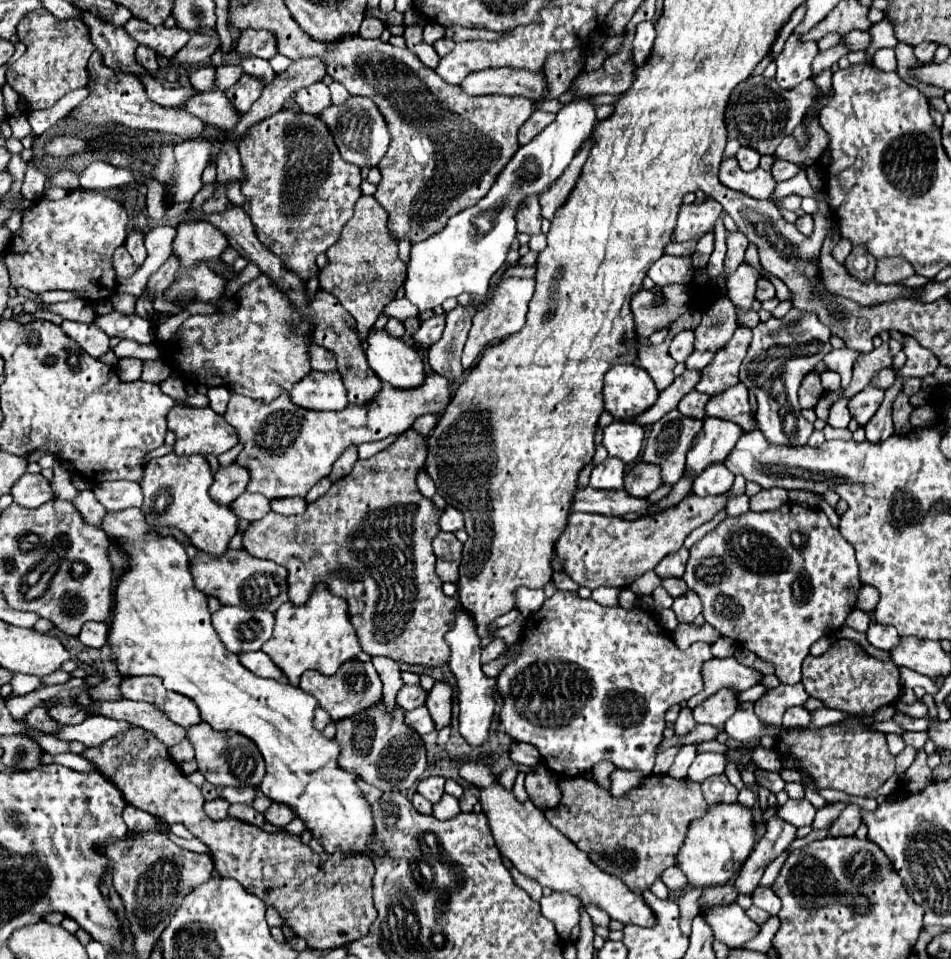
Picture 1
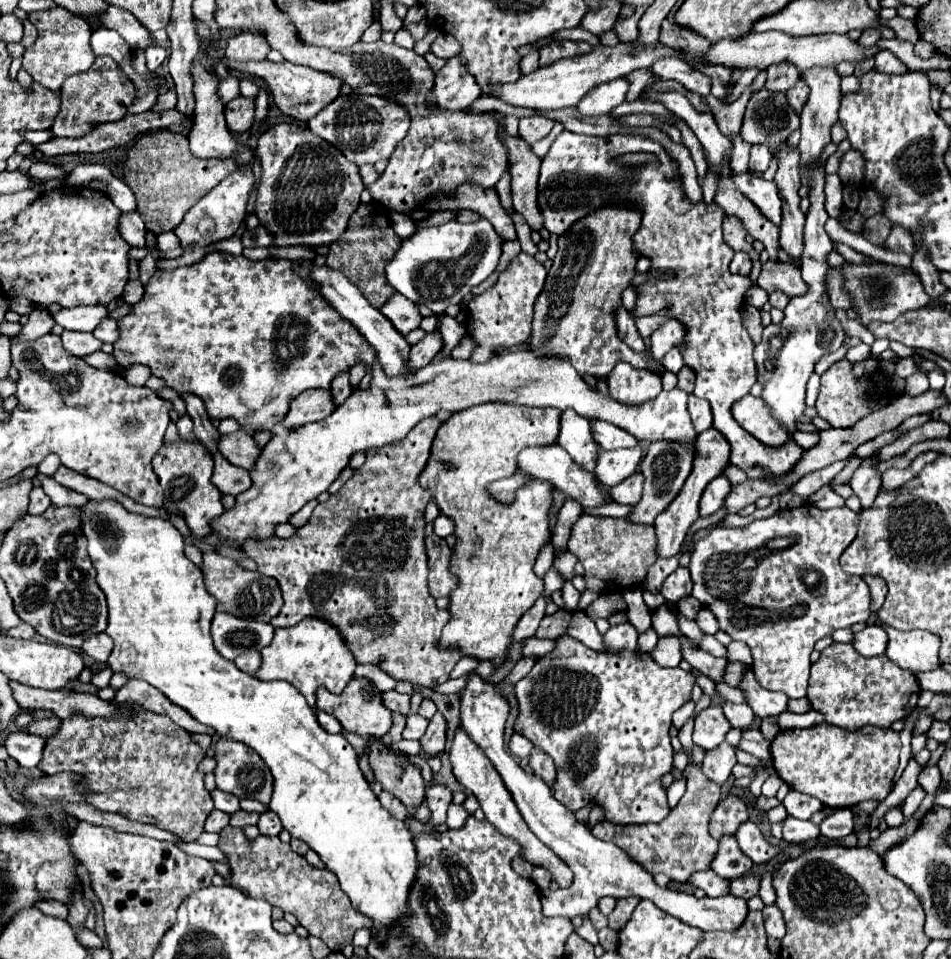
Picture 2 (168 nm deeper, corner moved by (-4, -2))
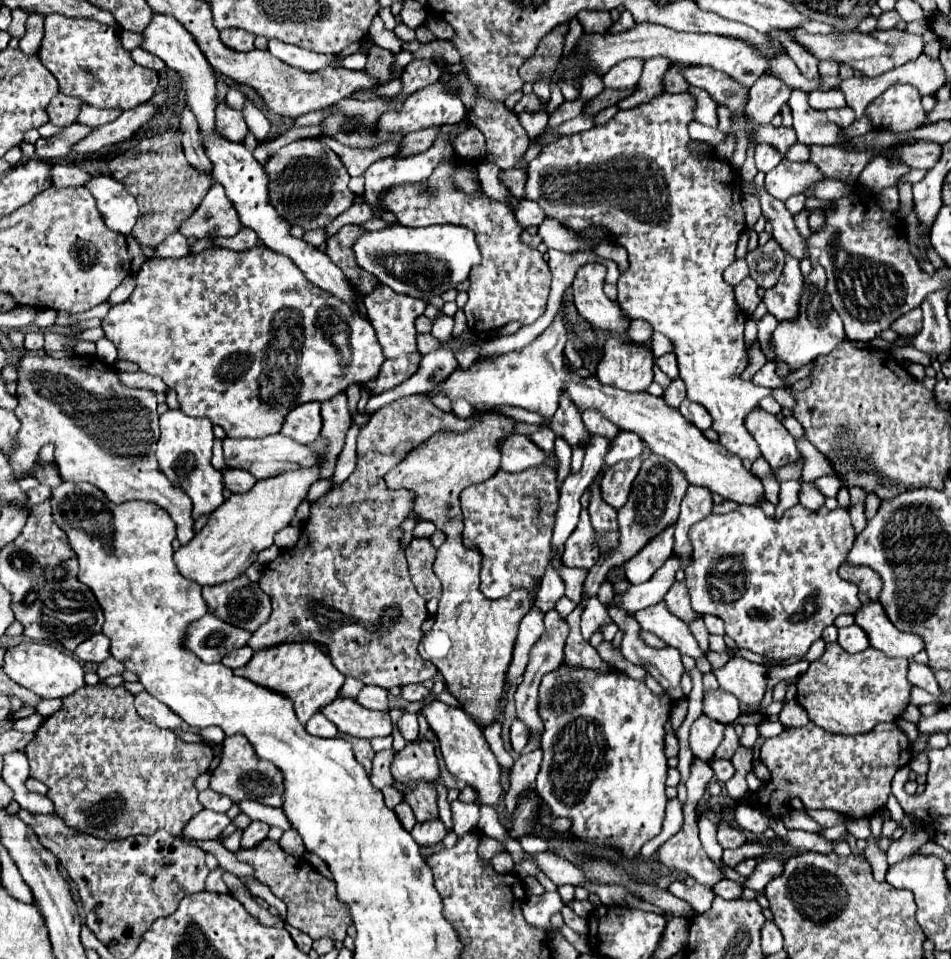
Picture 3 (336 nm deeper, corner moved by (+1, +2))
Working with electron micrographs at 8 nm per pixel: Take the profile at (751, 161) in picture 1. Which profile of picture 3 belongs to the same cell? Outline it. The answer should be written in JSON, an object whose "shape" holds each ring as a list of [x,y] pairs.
{"shape":[[[760,143],[760,145],[756,147],[756,167],[758,167],[758,171],[768,173],[768,171],[774,169],[780,161],[782,161],[782,155],[780,155],[780,151],[778,151],[776,147],[772,147],[772,145],[768,145],[768,143]]]}

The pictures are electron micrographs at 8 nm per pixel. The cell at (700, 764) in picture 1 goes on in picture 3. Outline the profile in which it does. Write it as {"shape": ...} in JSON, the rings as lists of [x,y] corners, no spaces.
{"shape":[[[726,725],[726,729],[724,729],[724,739],[722,739],[722,743],[718,745],[714,757],[732,759],[732,755],[736,753],[736,749],[738,749],[738,735],[736,735],[736,731],[734,731],[732,725]]]}

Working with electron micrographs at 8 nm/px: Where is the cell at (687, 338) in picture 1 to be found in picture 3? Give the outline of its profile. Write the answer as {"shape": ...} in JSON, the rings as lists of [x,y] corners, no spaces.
{"shape":[[[666,353],[662,357],[656,359],[656,365],[670,377],[670,379],[676,379],[678,377],[678,363],[674,361],[674,353]]]}

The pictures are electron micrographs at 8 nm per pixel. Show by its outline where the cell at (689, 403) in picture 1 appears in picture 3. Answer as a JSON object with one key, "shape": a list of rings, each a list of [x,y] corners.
{"shape":[[[682,401],[680,405],[680,413],[686,417],[686,421],[690,421],[692,425],[696,425],[700,431],[706,431],[712,427],[710,421],[710,413],[706,413],[706,409],[694,401]]]}

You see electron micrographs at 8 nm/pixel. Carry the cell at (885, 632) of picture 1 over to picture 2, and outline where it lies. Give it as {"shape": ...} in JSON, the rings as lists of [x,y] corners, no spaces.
{"shape":[[[879,625],[865,627],[861,633],[855,633],[853,647],[863,655],[863,657],[875,657],[883,655],[887,649],[887,633]]]}

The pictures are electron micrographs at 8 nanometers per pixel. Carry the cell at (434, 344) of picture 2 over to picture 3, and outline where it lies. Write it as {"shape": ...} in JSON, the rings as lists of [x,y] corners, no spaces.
{"shape":[[[412,353],[412,355],[402,357],[402,363],[394,363],[394,359],[386,359],[382,363],[380,375],[374,381],[364,383],[364,389],[370,395],[380,395],[380,393],[384,393],[388,389],[394,389],[396,385],[404,383],[406,379],[410,379],[418,371],[420,359],[422,359],[420,353]]]}

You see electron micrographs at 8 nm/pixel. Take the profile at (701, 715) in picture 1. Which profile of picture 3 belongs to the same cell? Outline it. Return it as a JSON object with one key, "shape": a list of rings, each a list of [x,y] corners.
{"shape":[[[700,715],[690,729],[690,749],[694,757],[702,761],[710,761],[710,757],[714,757],[714,749],[722,741],[722,733],[724,733],[722,723],[708,719],[706,715]]]}

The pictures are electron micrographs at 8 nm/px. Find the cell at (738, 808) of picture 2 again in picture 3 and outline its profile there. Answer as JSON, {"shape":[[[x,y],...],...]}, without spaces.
{"shape":[[[718,825],[718,843],[724,847],[724,849],[736,849],[736,847],[742,847],[746,843],[746,835],[738,829],[732,829],[728,825]]]}

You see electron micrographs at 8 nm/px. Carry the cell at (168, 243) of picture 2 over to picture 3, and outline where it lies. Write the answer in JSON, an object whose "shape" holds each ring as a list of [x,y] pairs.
{"shape":[[[172,233],[170,237],[166,237],[162,241],[162,245],[156,247],[156,255],[158,259],[176,259],[176,257],[186,257],[190,255],[190,245],[188,239],[182,233]]]}

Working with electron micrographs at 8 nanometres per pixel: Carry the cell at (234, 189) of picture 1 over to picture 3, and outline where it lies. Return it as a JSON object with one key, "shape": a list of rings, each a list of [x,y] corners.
{"shape":[[[242,227],[242,231],[238,235],[234,235],[234,237],[218,237],[218,239],[214,239],[214,245],[234,249],[234,251],[246,251],[246,249],[258,245],[258,235],[252,229]]]}

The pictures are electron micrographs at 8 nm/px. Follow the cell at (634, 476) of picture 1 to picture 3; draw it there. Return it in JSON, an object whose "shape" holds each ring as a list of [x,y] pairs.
{"shape":[[[642,457],[632,461],[618,461],[618,465],[612,465],[610,469],[606,469],[600,483],[600,491],[602,491],[602,499],[610,507],[620,509],[626,503],[632,481],[640,471],[640,465],[642,465]]]}

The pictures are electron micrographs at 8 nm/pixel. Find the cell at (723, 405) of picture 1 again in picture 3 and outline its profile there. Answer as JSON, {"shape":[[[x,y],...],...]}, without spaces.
{"shape":[[[756,407],[746,417],[746,429],[760,445],[760,453],[772,465],[772,469],[780,469],[802,459],[794,437],[786,431],[778,417],[766,413],[764,409]]]}

